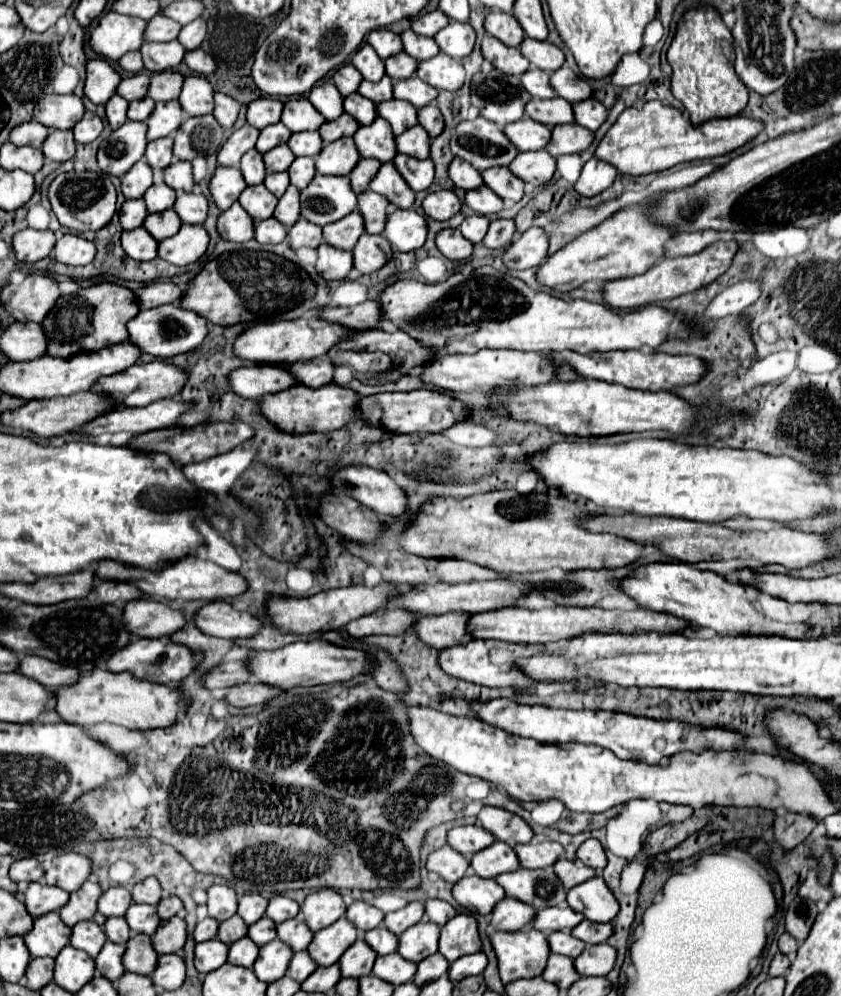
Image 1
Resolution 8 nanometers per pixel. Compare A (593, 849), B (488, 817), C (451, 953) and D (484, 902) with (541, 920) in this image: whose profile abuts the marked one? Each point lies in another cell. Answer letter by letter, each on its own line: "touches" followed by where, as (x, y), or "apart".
A: apart
B: apart
C: apart
D: apart

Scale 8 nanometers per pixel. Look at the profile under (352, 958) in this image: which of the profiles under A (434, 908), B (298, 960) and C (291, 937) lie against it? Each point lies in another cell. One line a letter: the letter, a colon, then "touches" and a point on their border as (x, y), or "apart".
A: apart
B: apart
C: apart

